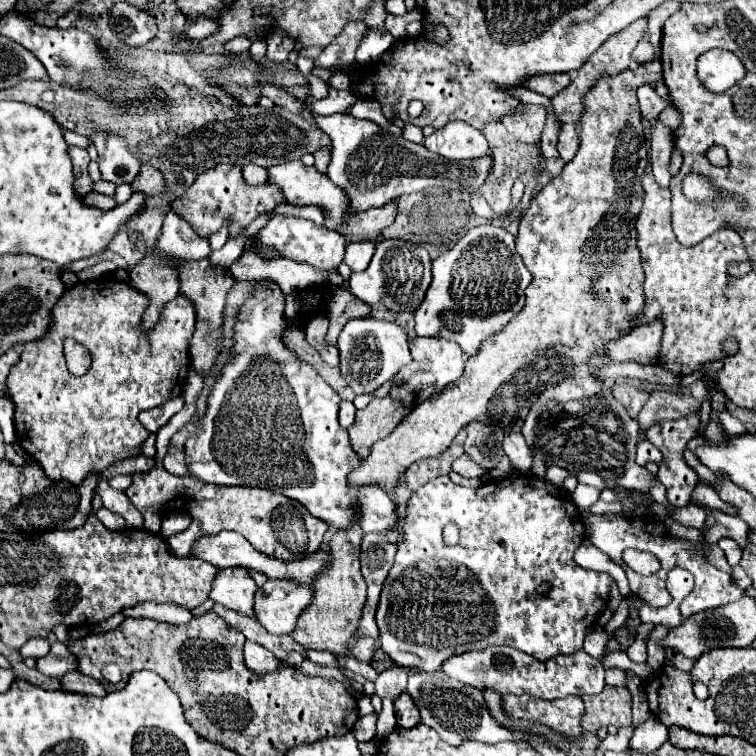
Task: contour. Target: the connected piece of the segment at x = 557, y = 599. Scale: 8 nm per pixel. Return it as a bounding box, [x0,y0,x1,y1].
[377,473,613,671]

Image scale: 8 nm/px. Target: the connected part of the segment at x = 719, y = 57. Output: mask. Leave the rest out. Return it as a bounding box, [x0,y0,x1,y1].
[697,49,745,93]

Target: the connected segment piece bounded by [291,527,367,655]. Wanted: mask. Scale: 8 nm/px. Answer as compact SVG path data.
M361 527L339 529L329 539L329 565L313 579L313 601L301 613L297 627L293 629L291 637L301 643L305 649L327 649L333 655L345 655L349 645L347 641L357 631L361 609L365 605L367 585L361 575L359 565L359 551L361 551L363 531Z

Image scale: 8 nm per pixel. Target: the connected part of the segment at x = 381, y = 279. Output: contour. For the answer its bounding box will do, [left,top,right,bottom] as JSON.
[349,239,431,311]

